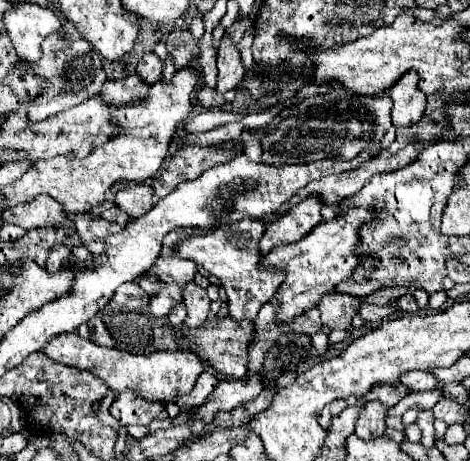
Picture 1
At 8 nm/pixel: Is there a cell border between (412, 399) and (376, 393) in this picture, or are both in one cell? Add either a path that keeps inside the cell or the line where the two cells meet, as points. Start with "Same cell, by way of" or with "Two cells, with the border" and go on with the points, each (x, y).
Two cells, with the border (387, 408), (394, 407), (394, 405), (397, 405), (398, 401), (401, 401), (409, 393), (409, 390)

